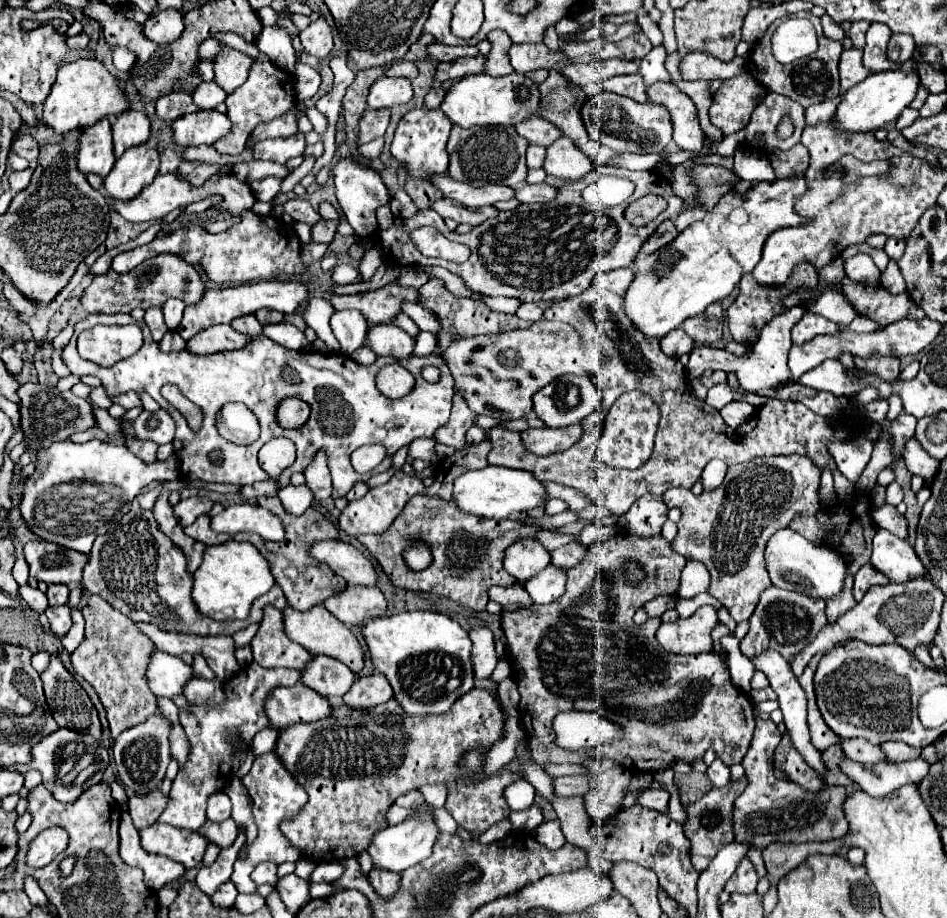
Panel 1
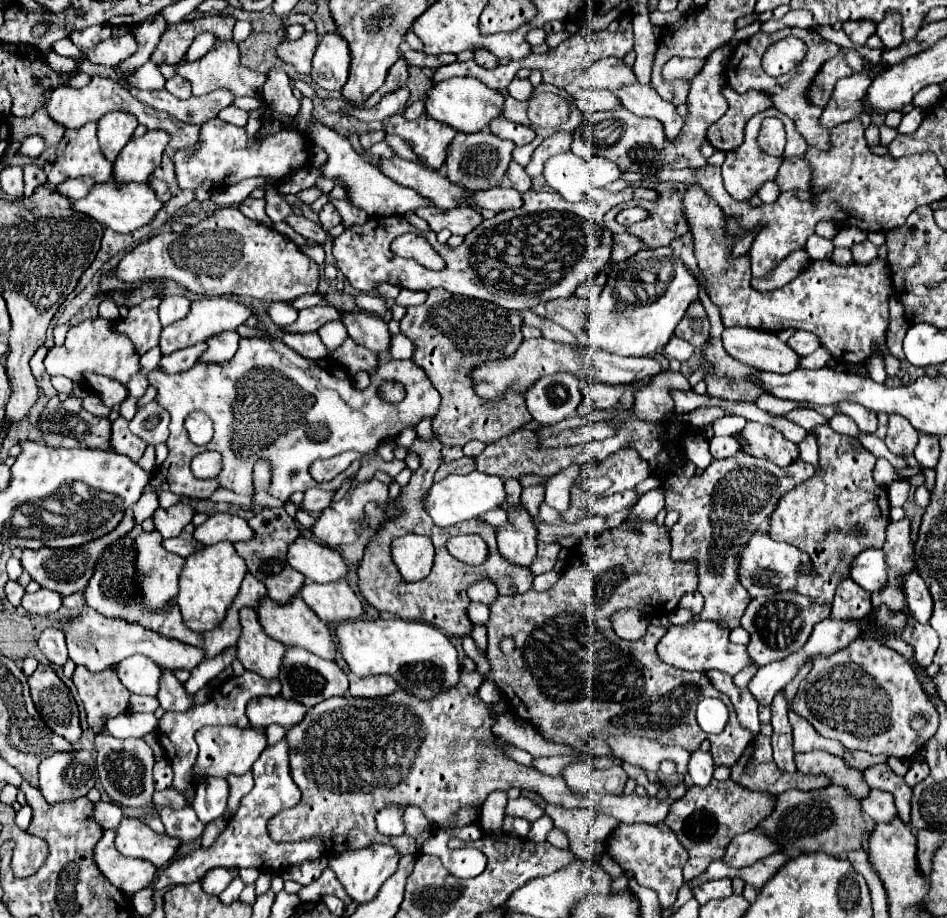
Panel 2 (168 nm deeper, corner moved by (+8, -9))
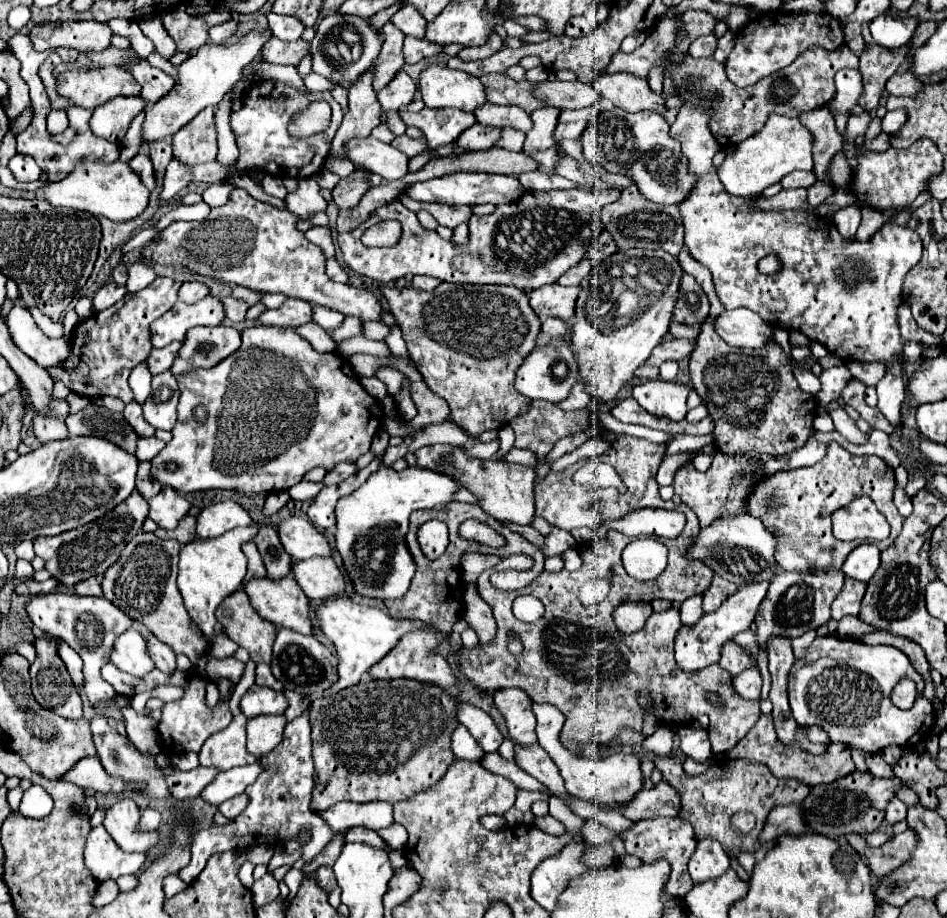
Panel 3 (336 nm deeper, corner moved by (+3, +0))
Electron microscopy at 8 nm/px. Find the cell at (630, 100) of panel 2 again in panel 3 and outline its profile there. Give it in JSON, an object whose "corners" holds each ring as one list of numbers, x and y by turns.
{"corners":[[607,73,603,77,595,77,591,85,603,99,627,113,665,111,665,99,649,89,647,79,625,73]]}

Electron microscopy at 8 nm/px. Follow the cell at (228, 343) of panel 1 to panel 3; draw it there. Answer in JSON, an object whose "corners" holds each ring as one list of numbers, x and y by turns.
{"corners":[[171,343,163,349,153,349,151,355,147,357,147,367,149,367,149,373,151,375,157,375,157,373,163,373,167,369,171,369,173,365,173,359,177,357,177,351,181,349,181,343]]}

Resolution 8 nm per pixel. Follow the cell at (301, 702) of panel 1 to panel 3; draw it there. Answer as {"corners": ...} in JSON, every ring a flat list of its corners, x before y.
{"corners":[[253,685,239,703,239,709,245,717,257,717,257,715,281,715,287,709,287,699,283,693,277,693,269,687]]}

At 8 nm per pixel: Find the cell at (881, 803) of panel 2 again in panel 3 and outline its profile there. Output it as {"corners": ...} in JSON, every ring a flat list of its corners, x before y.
{"corners":[[893,799,893,803,889,803,889,809,887,809,887,813,885,813,885,819,887,819,887,823,899,823,899,821,903,821,907,817,907,805,903,803,903,801,899,801,899,799]]}

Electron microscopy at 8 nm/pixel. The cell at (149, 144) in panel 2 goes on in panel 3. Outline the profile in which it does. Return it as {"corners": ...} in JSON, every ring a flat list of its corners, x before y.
{"corners":[[251,29,241,41,233,45,213,45,213,43,201,45,189,59,185,59,177,67,179,75,175,79,173,89,163,99,145,105,147,119,143,125,143,141,157,141,165,135,173,135,183,125,187,125,199,111,217,105,241,79,241,69,259,55,261,47,271,37,273,33,269,29]]}

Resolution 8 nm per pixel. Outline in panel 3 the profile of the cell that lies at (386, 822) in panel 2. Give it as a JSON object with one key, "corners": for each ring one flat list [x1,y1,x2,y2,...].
{"corners":[[393,823,391,827,385,827,379,831,379,837,391,847,391,849,403,849,407,843,407,831,403,825]]}

